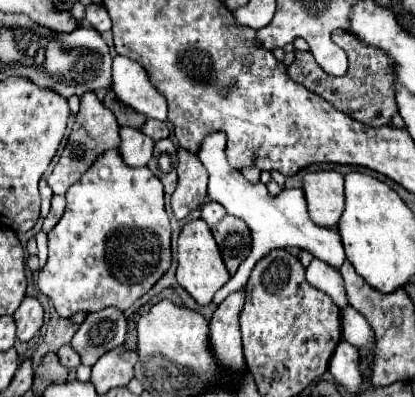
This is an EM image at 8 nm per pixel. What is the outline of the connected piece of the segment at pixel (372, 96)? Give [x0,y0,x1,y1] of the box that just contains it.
[288,29,398,127]

